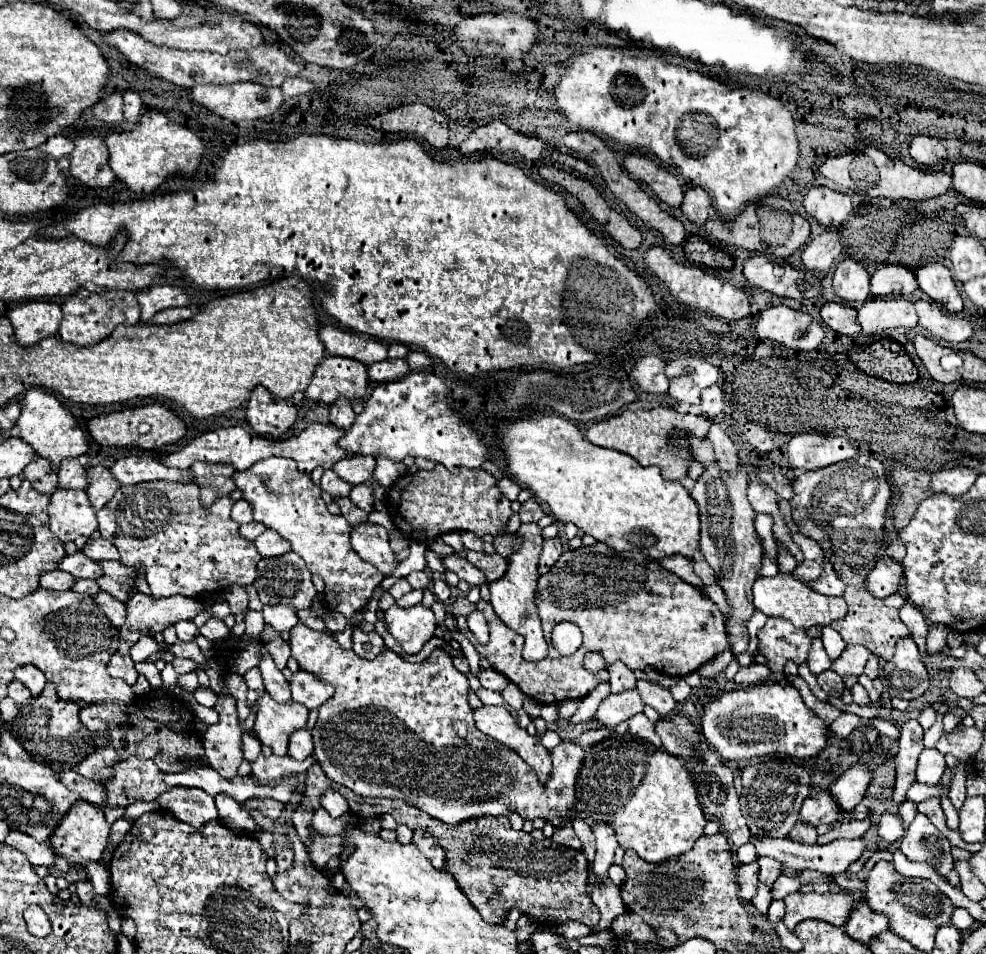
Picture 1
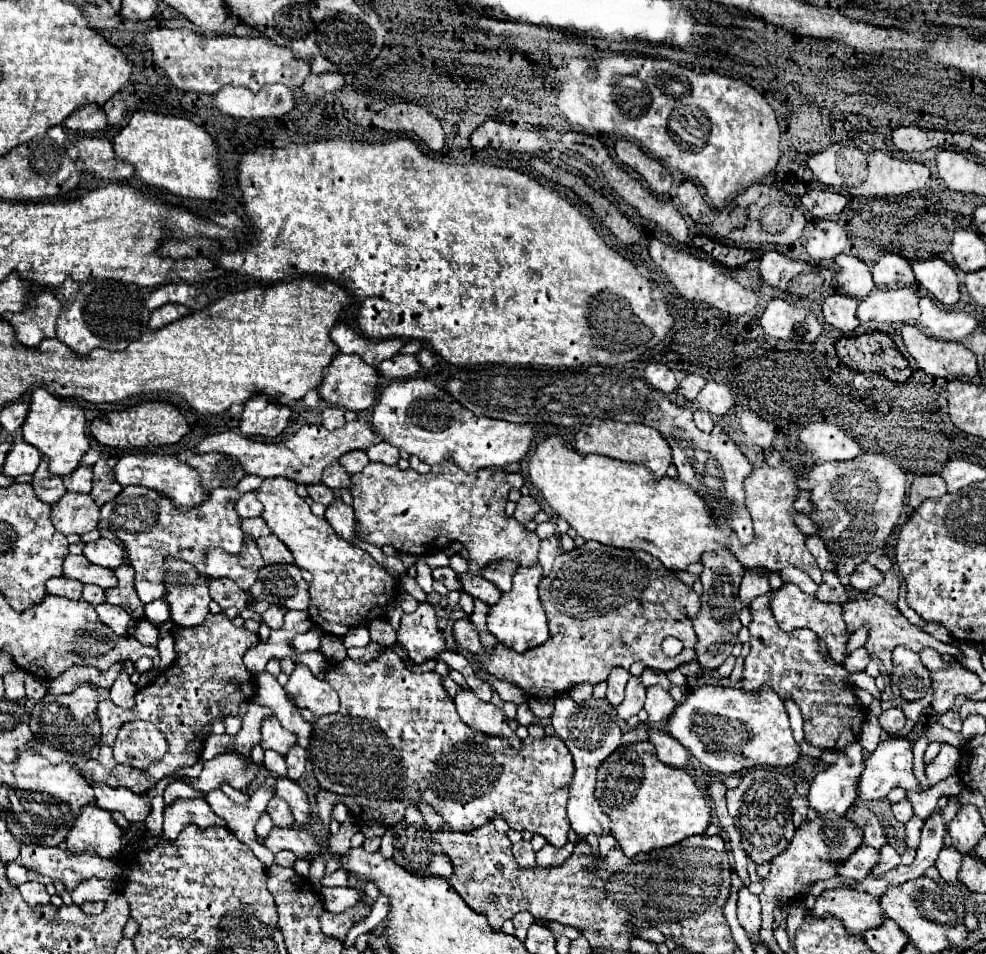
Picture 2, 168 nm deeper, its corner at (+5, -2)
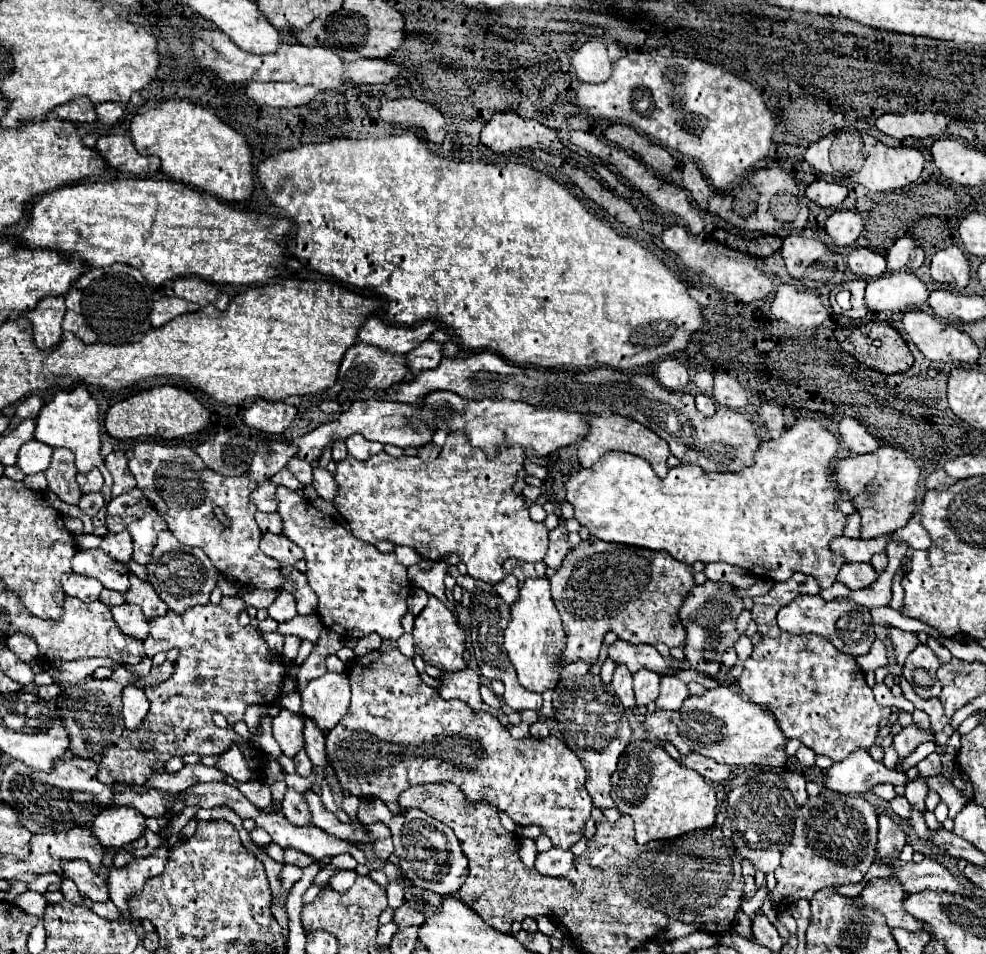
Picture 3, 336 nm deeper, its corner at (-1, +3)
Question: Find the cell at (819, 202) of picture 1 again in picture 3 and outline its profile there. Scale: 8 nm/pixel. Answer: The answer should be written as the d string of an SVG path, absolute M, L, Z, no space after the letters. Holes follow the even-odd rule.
M813 181L807 185L805 195L821 207L839 207L847 197L847 187L829 181Z

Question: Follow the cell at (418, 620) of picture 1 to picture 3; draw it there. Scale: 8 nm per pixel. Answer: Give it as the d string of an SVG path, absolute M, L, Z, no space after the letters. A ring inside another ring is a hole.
M429 595L429 603L427 607L415 617L415 629L413 629L413 637L415 637L415 653L421 655L425 659L425 663L443 669L443 671L461 671L465 669L465 661L463 661L463 651L465 651L465 639L467 633L465 629L457 623L455 615L433 595Z

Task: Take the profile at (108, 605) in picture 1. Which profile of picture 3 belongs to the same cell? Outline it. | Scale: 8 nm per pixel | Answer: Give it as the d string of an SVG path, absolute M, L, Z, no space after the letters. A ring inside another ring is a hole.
M123 603L117 607L111 607L111 613L113 613L113 619L119 625L121 633L141 639L141 641L145 641L145 637L149 637L149 621L141 613L139 605Z

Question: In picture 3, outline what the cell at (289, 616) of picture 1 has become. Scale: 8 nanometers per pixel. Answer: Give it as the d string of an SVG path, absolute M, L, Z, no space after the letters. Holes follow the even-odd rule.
M281 591L275 599L275 603L269 607L269 617L275 619L277 623L285 623L289 619L293 619L297 615L297 605L295 605L295 597L287 591Z

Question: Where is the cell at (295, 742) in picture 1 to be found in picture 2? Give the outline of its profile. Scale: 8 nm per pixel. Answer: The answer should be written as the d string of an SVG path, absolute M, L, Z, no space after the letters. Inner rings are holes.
M295 744L285 756L285 762L287 762L287 776L291 776L293 780L299 780L307 764L307 754L299 744Z

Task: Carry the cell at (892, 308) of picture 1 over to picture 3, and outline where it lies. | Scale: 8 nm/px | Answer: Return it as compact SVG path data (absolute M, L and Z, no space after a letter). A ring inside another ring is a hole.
M893 271L867 285L869 311L917 311L929 297L927 285L911 271Z

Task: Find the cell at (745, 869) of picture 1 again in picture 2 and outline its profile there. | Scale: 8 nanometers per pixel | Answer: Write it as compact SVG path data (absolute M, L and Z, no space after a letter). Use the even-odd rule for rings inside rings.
M741 886L739 890L739 900L737 900L737 916L739 924L745 928L749 936L757 936L761 928L761 906L759 898L749 892L747 886Z

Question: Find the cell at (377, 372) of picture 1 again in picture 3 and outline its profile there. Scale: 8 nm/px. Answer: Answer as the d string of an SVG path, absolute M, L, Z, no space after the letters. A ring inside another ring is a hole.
M431 339L407 353L411 373L419 373L423 369L433 369L441 363L441 359L443 359L443 347L441 347L441 343L431 341Z

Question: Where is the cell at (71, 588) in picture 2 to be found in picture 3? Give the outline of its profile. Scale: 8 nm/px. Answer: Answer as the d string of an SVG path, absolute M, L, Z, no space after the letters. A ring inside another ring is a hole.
M67 573L61 577L61 583L63 583L63 591L69 595L69 597L77 597L85 603L91 603L91 601L97 601L99 599L99 593L103 591L103 585L97 581L97 579L89 579L89 577L81 577L77 573Z

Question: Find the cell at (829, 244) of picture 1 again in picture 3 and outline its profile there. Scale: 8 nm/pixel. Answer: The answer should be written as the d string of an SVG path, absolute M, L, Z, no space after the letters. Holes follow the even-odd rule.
M839 209L827 219L825 231L833 239L835 245L847 247L847 245L853 245L859 239L859 235L863 233L863 219L861 219L859 211Z

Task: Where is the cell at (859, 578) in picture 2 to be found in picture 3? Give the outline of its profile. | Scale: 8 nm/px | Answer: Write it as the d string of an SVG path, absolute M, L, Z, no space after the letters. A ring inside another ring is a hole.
M869 563L843 565L839 575L837 575L837 581L843 583L845 587L849 587L849 589L865 589L875 579L877 579L877 573L875 573L875 569L871 569Z

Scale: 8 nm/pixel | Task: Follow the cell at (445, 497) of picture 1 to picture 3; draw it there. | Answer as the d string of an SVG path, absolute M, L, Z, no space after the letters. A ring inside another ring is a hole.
M449 433L447 435L447 441L441 449L441 455L435 459L435 461L421 461L419 457L391 457L387 455L385 451L365 459L365 461L357 461L355 457L345 457L343 461L337 461L337 469L335 469L335 475L333 479L337 481L337 497L333 499L337 511L343 515L343 519L349 523L351 527L351 533L361 539L361 541L367 541L367 543L377 543L381 539L387 539L395 545L405 545L405 547L411 547L415 549L423 559L427 561L439 561L451 553L459 555L459 559L467 565L467 573L473 577L473 579L481 579L489 585L495 585L499 581L505 579L505 571L503 571L503 563L509 559L509 557L515 557L515 559L521 559L521 561L541 561L547 553L547 527L545 523L535 523L531 517L529 517L529 509L525 505L525 499L521 495L513 495L513 483L517 479L517 471L523 469L523 461L525 461L525 449L521 449L519 445L509 445L509 449L501 449L501 453L497 453L497 457L489 457L485 453L481 453L481 449L473 449L469 445L469 437L465 437L465 433Z

